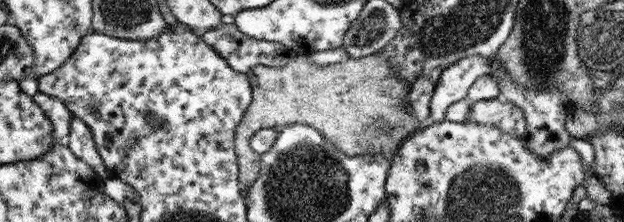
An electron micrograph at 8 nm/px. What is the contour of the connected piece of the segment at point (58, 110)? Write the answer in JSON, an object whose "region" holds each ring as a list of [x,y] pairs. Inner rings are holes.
{"region":[[[38,93],[34,97],[34,103],[38,103],[44,112],[46,117],[52,121],[54,125],[54,142],[56,144],[68,145],[70,136],[70,128],[73,122],[73,113],[70,112],[70,108],[66,107],[66,103],[58,97],[50,96],[48,93]]]}

